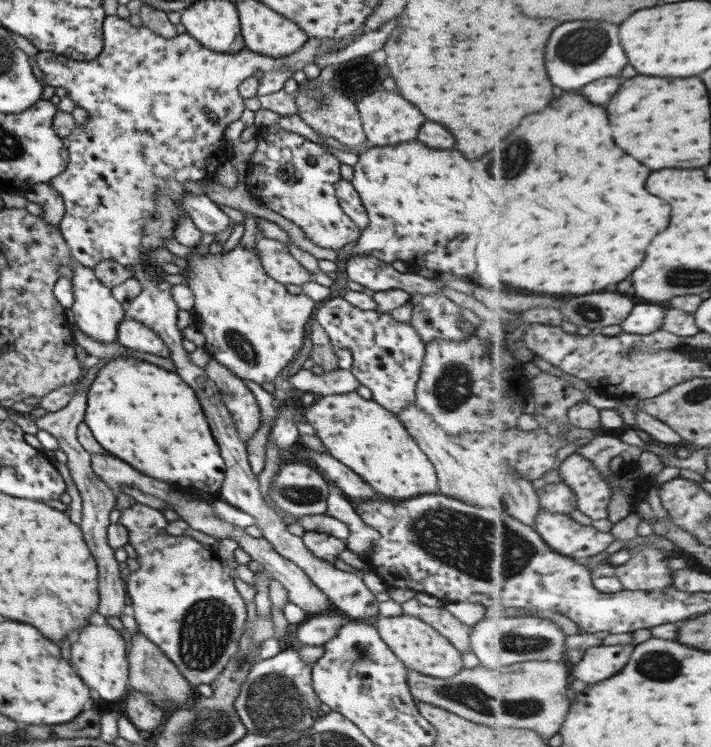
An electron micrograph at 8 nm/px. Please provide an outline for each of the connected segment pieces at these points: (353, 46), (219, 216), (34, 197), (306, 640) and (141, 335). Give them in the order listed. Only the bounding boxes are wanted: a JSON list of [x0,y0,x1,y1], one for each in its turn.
[[314,17,399,69],[180,193,232,235],[23,183,64,226],[295,608,343,646],[116,319,168,357]]

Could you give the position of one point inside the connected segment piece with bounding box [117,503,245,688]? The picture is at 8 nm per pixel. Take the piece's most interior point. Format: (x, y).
(182, 600)

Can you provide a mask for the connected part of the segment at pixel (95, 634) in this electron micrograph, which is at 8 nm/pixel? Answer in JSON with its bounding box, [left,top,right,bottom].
[71,624,128,700]

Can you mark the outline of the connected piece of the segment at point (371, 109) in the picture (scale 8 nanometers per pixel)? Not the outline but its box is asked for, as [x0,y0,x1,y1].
[356,85,425,146]

